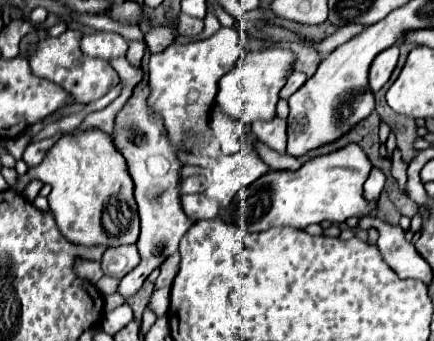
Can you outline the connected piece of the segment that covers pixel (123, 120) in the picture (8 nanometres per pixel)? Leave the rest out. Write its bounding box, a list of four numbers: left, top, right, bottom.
[113,87,193,299]

